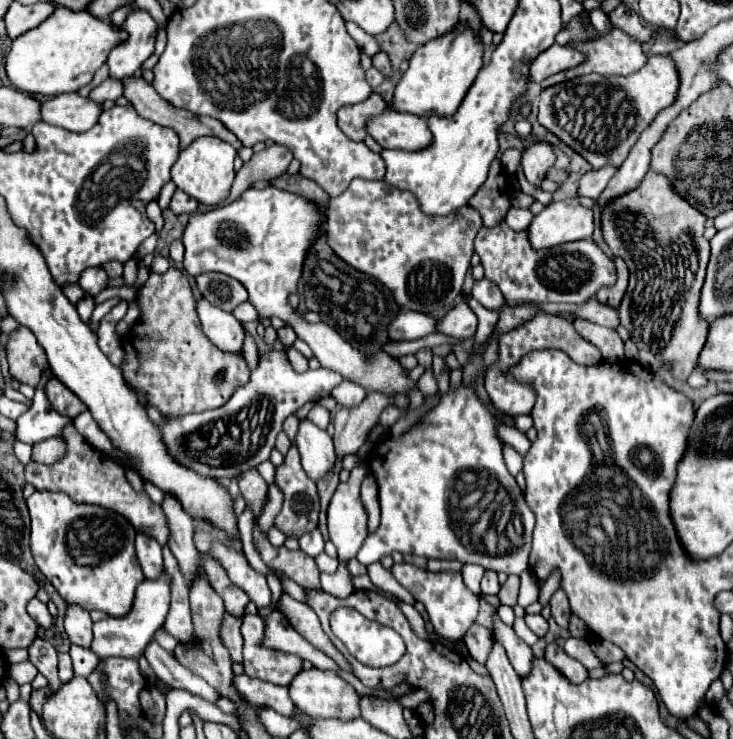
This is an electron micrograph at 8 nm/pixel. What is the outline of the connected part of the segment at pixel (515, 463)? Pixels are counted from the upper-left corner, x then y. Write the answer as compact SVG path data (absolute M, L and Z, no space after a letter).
M504 443L504 463L512 475L522 471L522 455L518 455L508 443Z

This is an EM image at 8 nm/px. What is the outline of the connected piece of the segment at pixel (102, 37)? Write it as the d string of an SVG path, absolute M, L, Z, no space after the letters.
M58 7L44 23L36 29L26 31L12 41L12 49L6 55L6 75L12 85L30 95L62 95L76 93L88 85L94 71L106 61L112 47L124 41L128 35L108 21L92 17L88 11L70 11L68 7Z

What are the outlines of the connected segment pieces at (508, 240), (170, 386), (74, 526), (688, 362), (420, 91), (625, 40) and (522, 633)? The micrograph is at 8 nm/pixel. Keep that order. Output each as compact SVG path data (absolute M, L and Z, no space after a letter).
M506 221L494 225L494 227L482 227L476 235L474 241L474 251L478 253L484 275L492 283L498 285L502 291L506 303L510 307L526 305L526 303L586 303L596 291L604 285L614 283L614 263L612 259L590 239L588 241L574 241L574 243L564 243L556 245L550 249L534 249L528 243L528 233L526 231L514 231L506 225Z
M170 267L162 275L152 273L150 279L146 281L146 285L136 293L136 303L140 307L140 317L134 323L134 327L120 341L122 349L124 349L122 371L124 371L126 383L130 383L134 389L138 389L146 395L146 405L156 407L162 415L174 415L174 417L182 417L188 413L202 413L202 411L222 407L230 399L230 395L234 393L236 387L248 383L250 367L246 365L244 357L230 355L230 353L214 347L214 343L210 343L210 339L206 339L206 335L198 323L196 299L192 295L190 283L182 271L178 271L176 267Z
M34 491L26 499L26 503L30 509L30 517L32 517L30 547L32 547L34 563L38 565L40 573L64 597L64 601L80 605L86 611L92 611L92 609L104 611L110 617L126 615L132 607L134 591L138 583L144 579L140 563L136 559L136 551L134 551L136 529L130 525L130 521L122 517L120 513L114 513L100 505L74 503L62 491Z
M648 171L638 189L614 199L602 211L602 235L612 255L622 257L630 271L630 285L618 307L620 323L628 329L630 339L640 351L642 367L656 371L670 365L678 379L688 379L698 363L698 355L708 337L708 321L698 315L700 289L706 277L710 245L704 239L706 217L674 193L664 175Z
M458 23L456 31L450 35L442 35L442 39L432 39L430 43L424 43L416 49L416 53L410 59L408 71L402 75L396 91L394 91L394 109L404 113L414 113L420 117L440 115L448 117L452 115L464 95L468 93L470 85L474 83L478 71L482 69L482 55L484 55L484 43L478 33L474 33L466 23Z
M612 27L612 29L606 33L606 37L598 37L596 41L590 41L590 43L572 43L572 47L580 49L582 53L586 53L586 57L588 57L586 63L582 63L582 65L578 65L578 67L574 67L574 69L562 71L562 73L558 73L558 75L548 77L546 81L540 83L542 89L546 89L548 85L550 85L550 87L552 87L552 85L558 85L558 83L562 83L562 81L566 81L566 79L574 79L574 77L578 77L578 75L586 75L586 73L598 73L598 75L604 75L604 77L630 75L630 73L642 69L644 63L646 63L646 55L644 55L644 51L642 51L642 45L640 45L634 37L630 37L628 33L624 33L622 29L618 29L618 27Z
M515 618L513 624L514 631L516 635L518 635L519 639L522 639L524 643L532 647L536 641L538 641L538 637L530 630L530 628L526 625L523 618Z

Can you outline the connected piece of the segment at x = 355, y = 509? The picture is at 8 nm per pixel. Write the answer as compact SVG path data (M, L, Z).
M356 467L346 483L340 483L328 507L328 533L338 549L338 559L356 557L368 535L368 513L360 499L360 485L366 477L364 467Z

